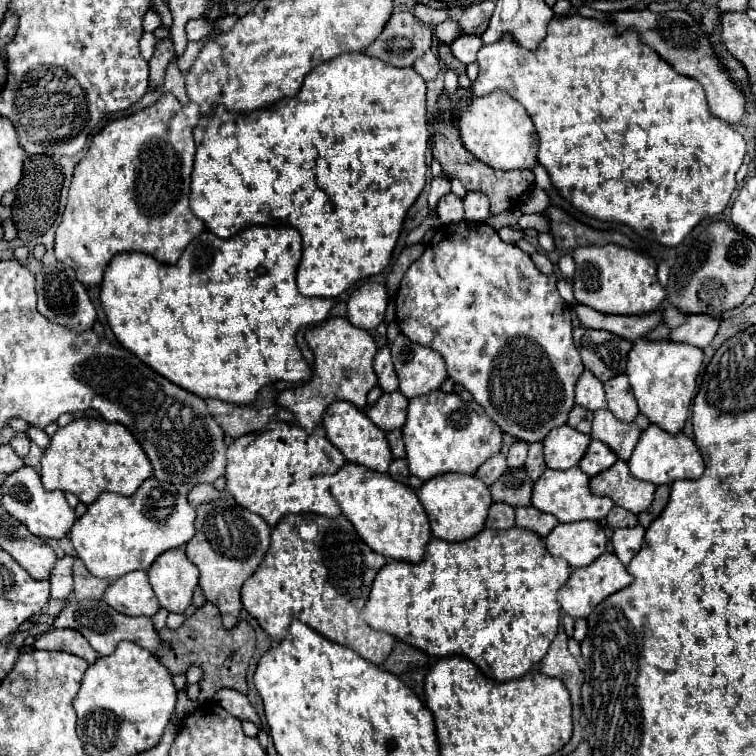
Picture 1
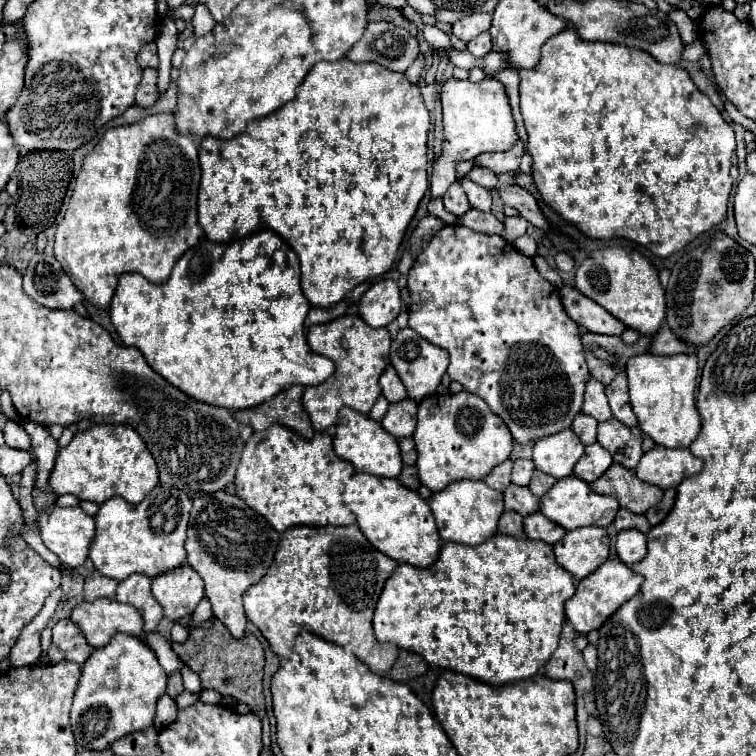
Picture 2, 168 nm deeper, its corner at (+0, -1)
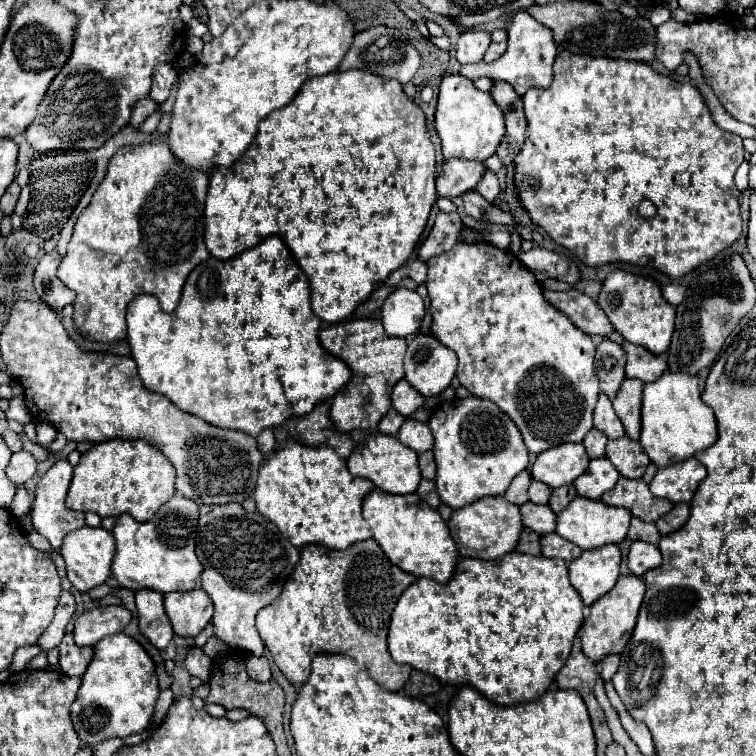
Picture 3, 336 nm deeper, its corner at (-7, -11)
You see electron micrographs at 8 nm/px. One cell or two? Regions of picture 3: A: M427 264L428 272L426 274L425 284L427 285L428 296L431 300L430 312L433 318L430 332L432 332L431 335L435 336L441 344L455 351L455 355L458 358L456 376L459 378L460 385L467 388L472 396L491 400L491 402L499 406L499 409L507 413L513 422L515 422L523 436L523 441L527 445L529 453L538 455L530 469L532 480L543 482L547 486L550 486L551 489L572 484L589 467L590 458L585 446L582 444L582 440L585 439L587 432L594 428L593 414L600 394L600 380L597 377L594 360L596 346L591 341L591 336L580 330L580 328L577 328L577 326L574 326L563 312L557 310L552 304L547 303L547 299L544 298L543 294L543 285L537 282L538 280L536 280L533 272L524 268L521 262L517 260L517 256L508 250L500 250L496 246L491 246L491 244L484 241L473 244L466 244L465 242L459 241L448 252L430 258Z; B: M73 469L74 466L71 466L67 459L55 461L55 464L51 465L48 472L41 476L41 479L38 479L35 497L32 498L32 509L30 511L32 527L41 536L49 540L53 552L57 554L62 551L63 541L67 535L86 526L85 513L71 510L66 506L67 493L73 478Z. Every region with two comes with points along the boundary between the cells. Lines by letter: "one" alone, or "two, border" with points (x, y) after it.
A: two, border (581, 443), (561, 443), (541, 451), (538, 455)
B: one

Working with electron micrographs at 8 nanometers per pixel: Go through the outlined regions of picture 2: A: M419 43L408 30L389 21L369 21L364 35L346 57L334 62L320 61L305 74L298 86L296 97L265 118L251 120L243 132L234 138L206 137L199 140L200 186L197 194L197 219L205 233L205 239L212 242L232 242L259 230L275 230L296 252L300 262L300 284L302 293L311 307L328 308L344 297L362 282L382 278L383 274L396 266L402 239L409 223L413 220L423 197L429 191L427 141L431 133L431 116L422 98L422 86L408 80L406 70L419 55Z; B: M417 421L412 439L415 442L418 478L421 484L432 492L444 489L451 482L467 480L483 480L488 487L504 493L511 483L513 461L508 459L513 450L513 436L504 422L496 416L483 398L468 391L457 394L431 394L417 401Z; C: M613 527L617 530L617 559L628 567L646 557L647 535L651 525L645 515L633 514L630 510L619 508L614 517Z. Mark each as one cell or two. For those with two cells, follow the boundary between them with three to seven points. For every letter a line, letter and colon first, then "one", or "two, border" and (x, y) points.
A: two, border (344, 57), (354, 61), (376, 61), (389, 69), (404, 73)
B: two, border (507, 459), (498, 463), (483, 479)
C: two, border (618, 533), (622, 529), (635, 528), (645, 534)

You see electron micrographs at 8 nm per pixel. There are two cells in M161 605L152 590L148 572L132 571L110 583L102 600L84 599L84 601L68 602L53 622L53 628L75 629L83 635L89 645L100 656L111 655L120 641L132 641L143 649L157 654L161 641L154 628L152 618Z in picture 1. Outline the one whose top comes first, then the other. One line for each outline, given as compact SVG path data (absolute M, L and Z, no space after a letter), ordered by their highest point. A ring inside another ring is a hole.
M140 570L111 582L102 600L118 613L129 616L151 618L161 608L150 585L148 572Z
M84 599L84 601L68 602L59 613L52 625L53 628L75 629L83 635L89 645L100 656L111 655L120 641L132 641L143 649L157 654L160 650L161 641L158 632L154 628L152 618L146 616L129 616L112 609L104 600Z

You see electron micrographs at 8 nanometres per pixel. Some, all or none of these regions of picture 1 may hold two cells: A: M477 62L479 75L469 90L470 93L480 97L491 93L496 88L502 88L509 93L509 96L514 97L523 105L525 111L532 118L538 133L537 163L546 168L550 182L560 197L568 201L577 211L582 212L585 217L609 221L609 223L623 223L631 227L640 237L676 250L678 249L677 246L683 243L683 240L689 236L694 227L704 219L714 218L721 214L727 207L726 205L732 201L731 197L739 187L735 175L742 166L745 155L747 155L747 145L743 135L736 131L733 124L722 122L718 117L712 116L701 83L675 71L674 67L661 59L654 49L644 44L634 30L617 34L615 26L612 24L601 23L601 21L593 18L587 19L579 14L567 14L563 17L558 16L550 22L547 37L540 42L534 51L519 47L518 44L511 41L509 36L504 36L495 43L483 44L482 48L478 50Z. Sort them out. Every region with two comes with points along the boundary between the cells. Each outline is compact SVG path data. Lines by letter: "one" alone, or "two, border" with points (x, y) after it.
A: one

